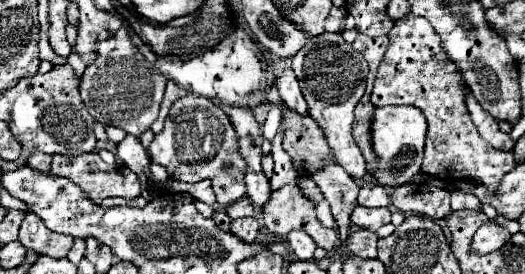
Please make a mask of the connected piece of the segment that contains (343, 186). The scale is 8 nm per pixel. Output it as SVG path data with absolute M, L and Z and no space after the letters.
M325 163L313 177L325 199L331 203L331 213L337 221L337 229L341 235L341 245L349 239L351 229L351 213L357 207L359 185L347 175L347 171L337 163Z

